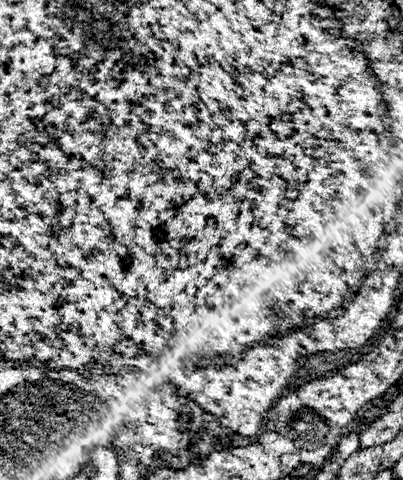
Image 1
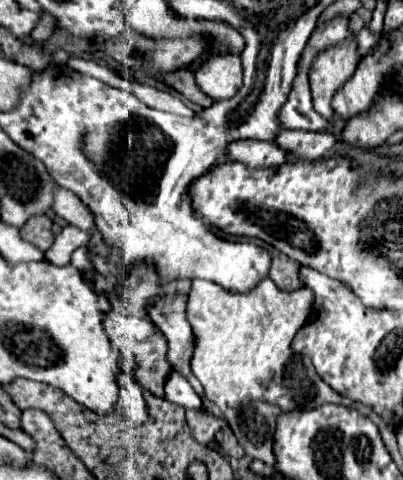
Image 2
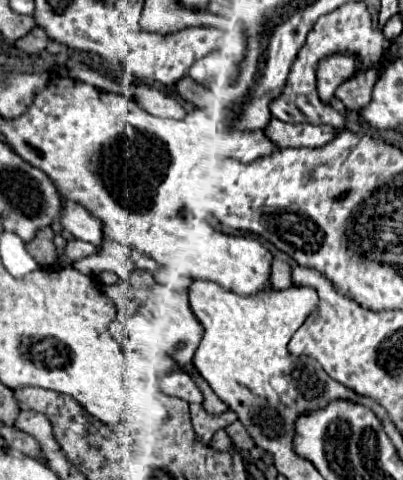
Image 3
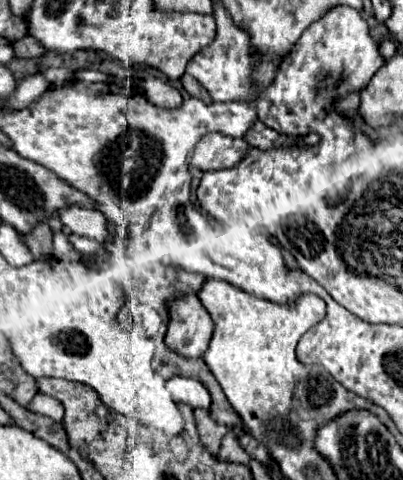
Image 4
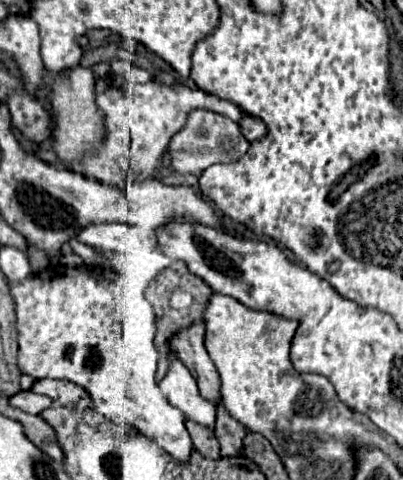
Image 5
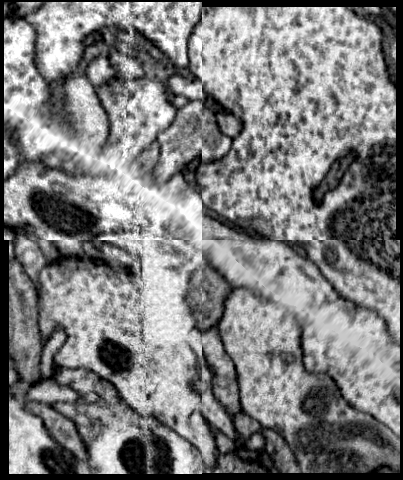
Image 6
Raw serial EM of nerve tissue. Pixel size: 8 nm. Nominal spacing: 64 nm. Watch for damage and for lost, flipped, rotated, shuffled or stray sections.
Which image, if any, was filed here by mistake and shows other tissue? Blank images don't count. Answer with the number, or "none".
1

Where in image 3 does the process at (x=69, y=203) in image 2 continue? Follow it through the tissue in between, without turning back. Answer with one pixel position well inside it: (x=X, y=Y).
(x=75, y=219)

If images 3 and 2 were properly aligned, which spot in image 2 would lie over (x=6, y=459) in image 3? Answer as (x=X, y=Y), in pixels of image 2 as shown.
(x=11, y=457)

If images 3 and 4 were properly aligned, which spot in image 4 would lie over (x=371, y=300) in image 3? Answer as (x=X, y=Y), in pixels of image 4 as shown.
(x=371, y=311)

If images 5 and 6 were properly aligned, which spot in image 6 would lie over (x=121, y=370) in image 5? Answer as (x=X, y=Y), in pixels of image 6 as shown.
(x=143, y=365)

